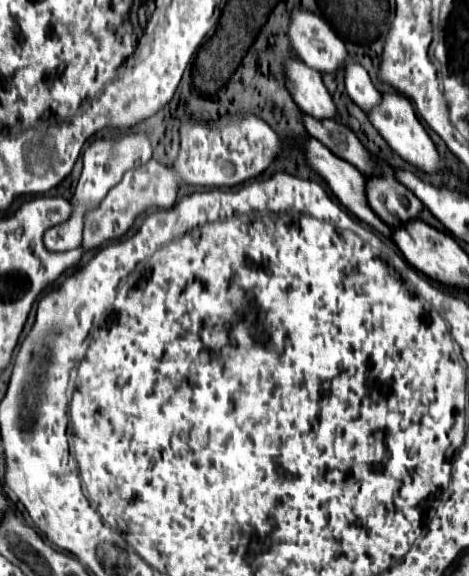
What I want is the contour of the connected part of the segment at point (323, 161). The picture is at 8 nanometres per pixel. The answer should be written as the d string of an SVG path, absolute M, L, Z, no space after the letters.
M311 137L305 141L303 151L305 151L305 157L307 157L307 161L311 163L311 167L329 183L331 191L335 193L335 197L339 199L339 203L341 203L343 207L347 207L347 211L351 211L359 221L371 225L371 227L373 227L375 231L379 231L381 235L391 237L391 227L385 225L385 223L377 217L377 213L367 205L367 193L365 193L367 179L363 177L363 173L359 173L359 169L355 169L351 163L347 163L347 161L335 157L323 143L319 143L317 139L311 139Z

